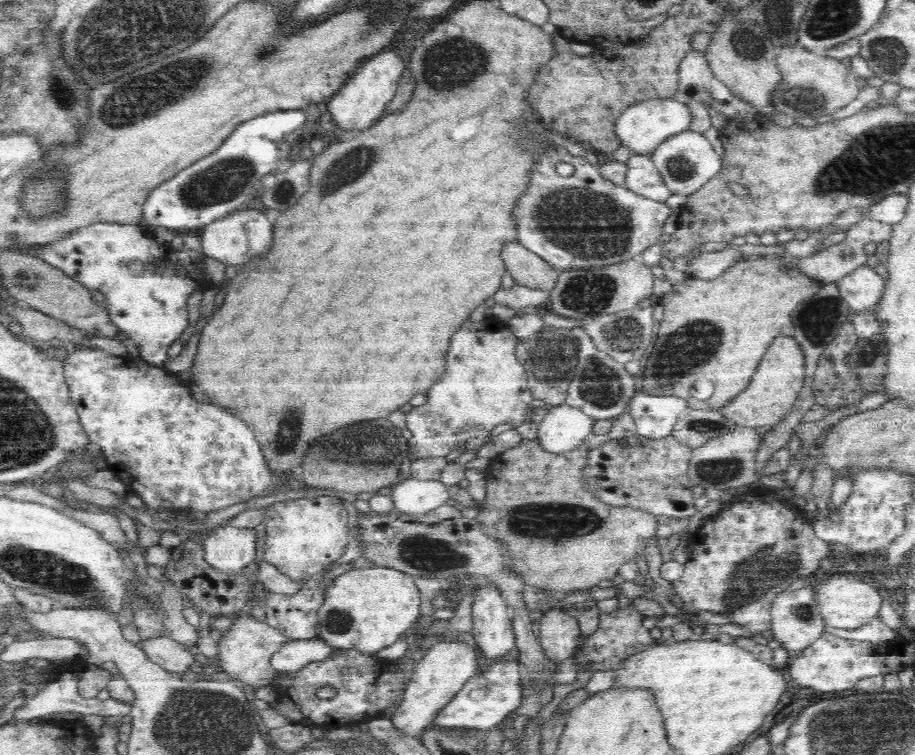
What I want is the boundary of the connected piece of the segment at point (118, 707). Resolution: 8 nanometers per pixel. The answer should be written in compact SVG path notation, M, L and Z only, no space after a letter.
M62 671L54 681L40 689L33 697L24 697L24 706L17 709L12 722L16 725L27 725L40 721L46 714L60 714L65 712L80 712L80 714L98 714L100 716L126 716L131 712L131 705L114 700L112 697L101 701L97 697L84 698L79 695L76 685L77 674L72 671Z

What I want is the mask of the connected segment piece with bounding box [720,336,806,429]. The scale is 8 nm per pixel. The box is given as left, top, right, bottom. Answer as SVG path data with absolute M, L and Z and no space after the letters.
M778 336L764 354L764 360L760 362L752 381L748 382L747 390L720 409L720 412L740 427L771 428L792 411L804 386L805 373L805 357L800 344L794 338Z

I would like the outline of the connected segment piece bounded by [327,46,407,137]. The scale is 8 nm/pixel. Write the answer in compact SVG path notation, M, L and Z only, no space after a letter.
M389 46L360 64L346 84L327 101L327 109L334 124L346 132L346 137L374 127L387 114L386 104L394 98L402 70L407 68L404 59L396 54L398 50L392 48L394 46Z

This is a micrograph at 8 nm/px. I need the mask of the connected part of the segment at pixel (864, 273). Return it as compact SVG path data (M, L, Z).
M865 264L835 283L848 306L855 311L861 311L876 306L882 298L885 281L872 267Z

